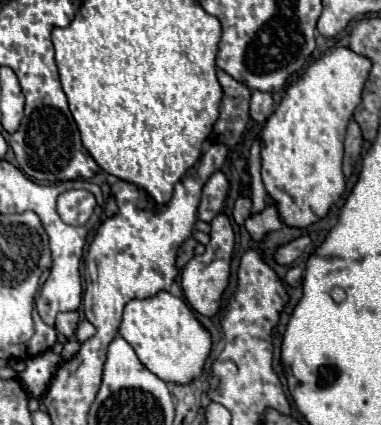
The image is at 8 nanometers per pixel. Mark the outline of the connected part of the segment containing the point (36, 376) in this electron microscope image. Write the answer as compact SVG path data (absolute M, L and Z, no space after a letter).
M51 350L25 360L25 370L19 374L19 380L33 398L39 400L45 394L45 390L53 378L53 372L61 364L61 360L63 358Z

